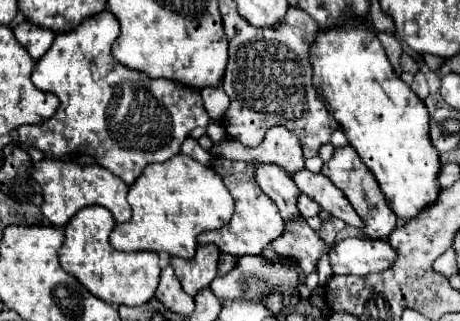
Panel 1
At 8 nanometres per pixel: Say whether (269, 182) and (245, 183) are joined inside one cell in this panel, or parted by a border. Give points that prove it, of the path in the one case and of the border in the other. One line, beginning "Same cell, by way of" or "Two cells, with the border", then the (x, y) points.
Two cells, with the border (254, 164), (256, 166), (256, 180), (259, 187), (275, 203), (281, 217), (286, 222)

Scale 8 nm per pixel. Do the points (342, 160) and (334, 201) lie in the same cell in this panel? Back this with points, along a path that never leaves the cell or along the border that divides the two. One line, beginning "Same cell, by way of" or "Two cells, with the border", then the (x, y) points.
Two cells, with the border (321, 172), (331, 179), (342, 191), (342, 194), (345, 194), (351, 207), (357, 212), (357, 215), (361, 216), (361, 219), (364, 221), (362, 230)

